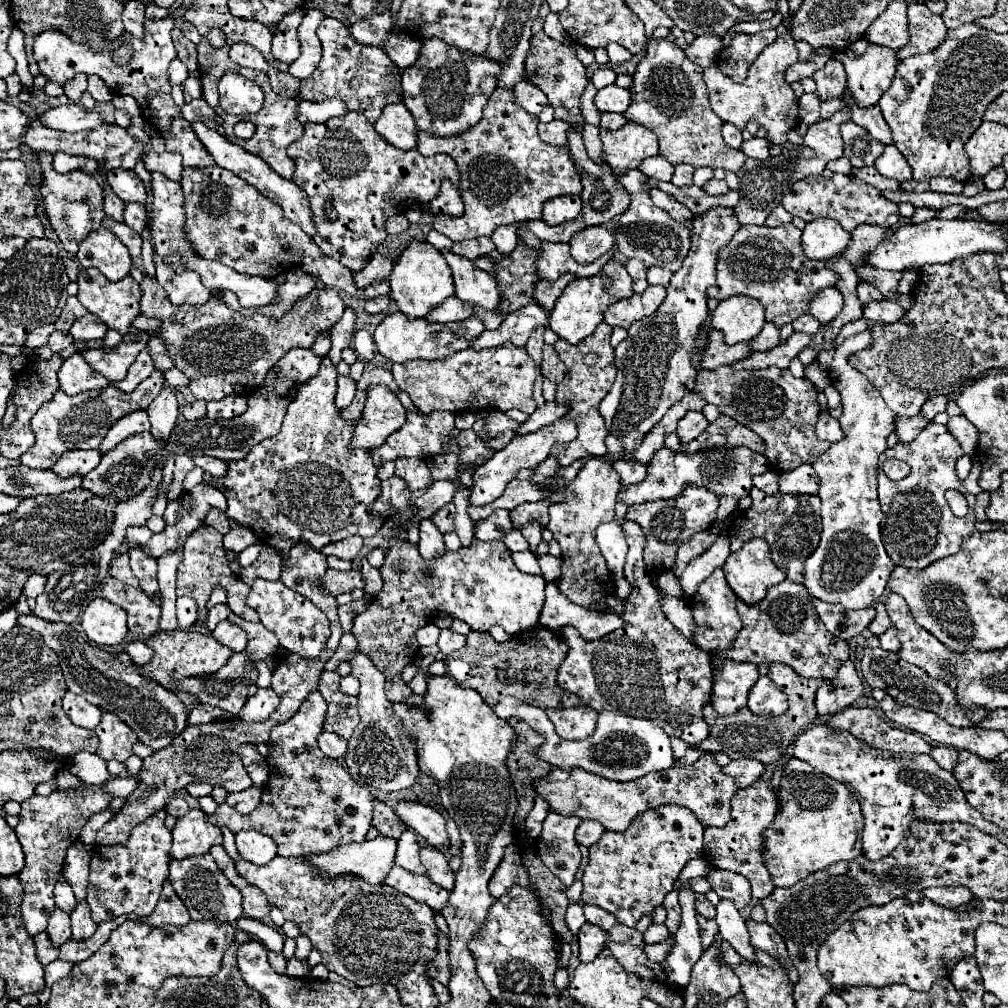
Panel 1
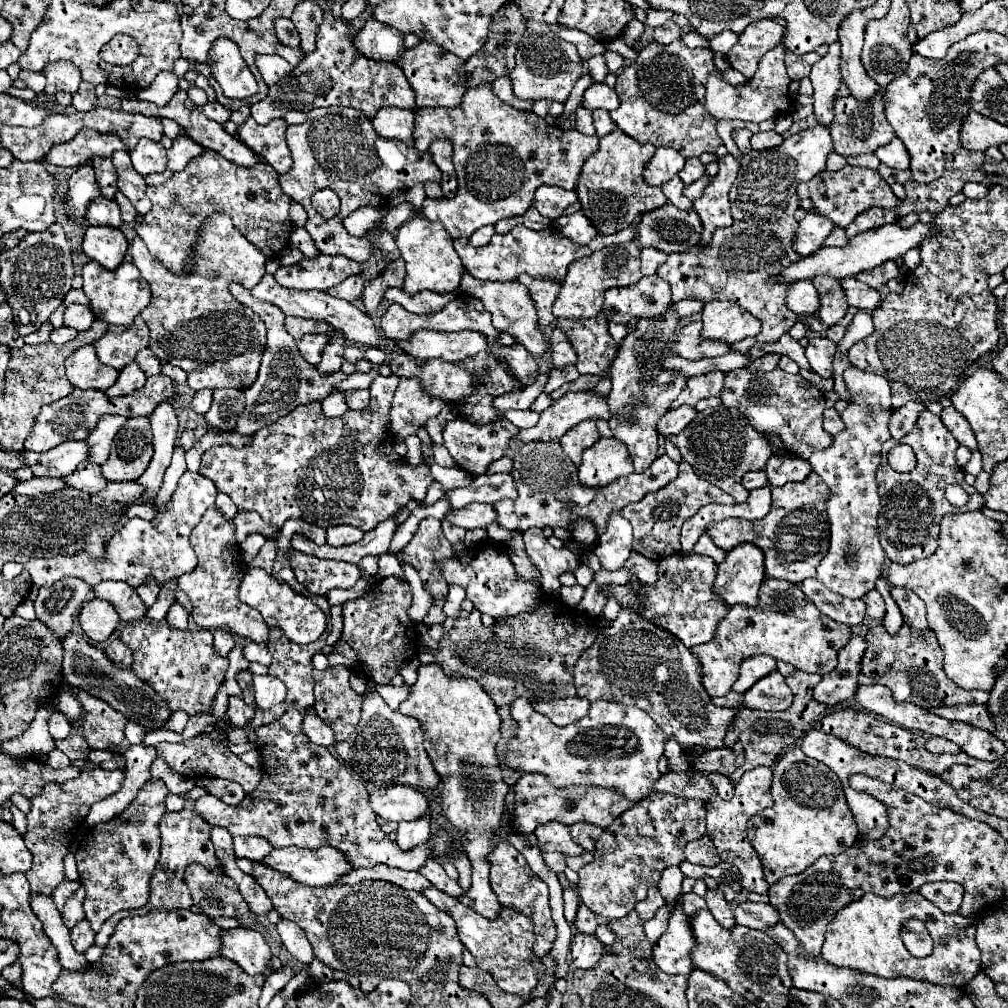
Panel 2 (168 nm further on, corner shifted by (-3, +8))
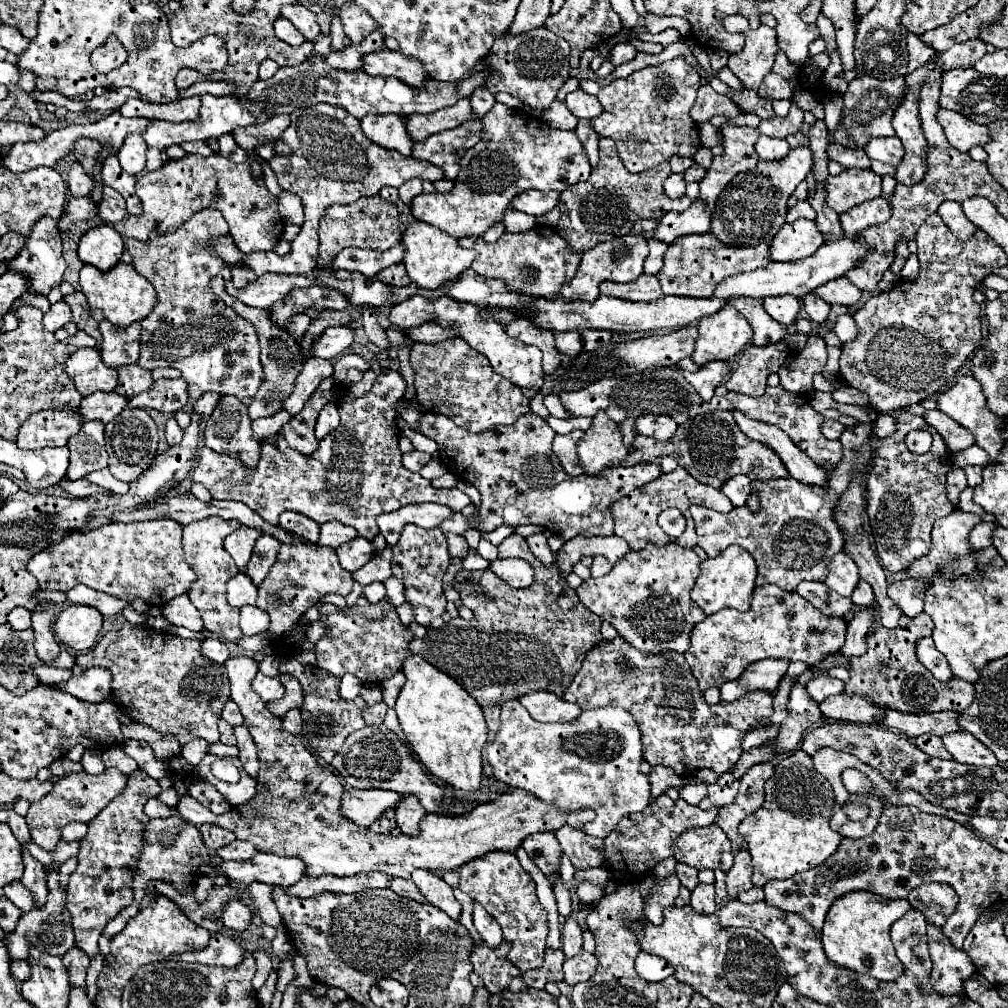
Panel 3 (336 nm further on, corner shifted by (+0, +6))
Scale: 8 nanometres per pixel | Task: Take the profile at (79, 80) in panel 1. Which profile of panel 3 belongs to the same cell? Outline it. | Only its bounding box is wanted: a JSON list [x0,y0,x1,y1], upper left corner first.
[17,69,35,91]

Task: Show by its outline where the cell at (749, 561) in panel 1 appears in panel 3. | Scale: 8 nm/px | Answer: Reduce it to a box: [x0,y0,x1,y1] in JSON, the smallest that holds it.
[691,545,757,615]

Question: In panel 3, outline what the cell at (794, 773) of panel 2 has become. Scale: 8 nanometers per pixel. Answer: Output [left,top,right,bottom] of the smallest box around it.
[739,749,841,887]

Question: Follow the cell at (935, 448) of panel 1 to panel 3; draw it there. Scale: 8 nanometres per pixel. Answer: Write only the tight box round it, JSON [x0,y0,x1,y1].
[867,411,955,573]

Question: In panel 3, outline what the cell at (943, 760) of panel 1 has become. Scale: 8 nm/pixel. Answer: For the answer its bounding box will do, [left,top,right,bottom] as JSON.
[915,735,951,759]

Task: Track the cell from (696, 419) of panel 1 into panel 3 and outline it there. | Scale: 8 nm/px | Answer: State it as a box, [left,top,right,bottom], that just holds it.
[635,415,677,441]

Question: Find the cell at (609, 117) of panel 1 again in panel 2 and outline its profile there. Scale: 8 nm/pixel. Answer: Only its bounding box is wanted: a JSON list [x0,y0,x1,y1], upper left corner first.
[592,109,616,137]

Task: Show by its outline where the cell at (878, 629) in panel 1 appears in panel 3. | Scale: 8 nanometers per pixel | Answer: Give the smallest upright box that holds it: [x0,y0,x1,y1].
[851,579,875,607]

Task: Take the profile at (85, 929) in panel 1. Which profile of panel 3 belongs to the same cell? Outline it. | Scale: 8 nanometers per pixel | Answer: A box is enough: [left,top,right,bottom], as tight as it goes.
[61,947,91,987]

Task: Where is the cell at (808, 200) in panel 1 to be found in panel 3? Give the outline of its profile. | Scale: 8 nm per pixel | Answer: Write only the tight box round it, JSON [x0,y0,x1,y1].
[827,169,881,213]

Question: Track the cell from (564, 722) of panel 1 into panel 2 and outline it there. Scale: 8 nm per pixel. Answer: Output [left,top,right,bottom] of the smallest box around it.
[532,697,590,727]

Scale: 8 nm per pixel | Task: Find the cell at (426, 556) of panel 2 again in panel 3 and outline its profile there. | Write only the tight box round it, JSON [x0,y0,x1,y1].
[391,525,449,625]

